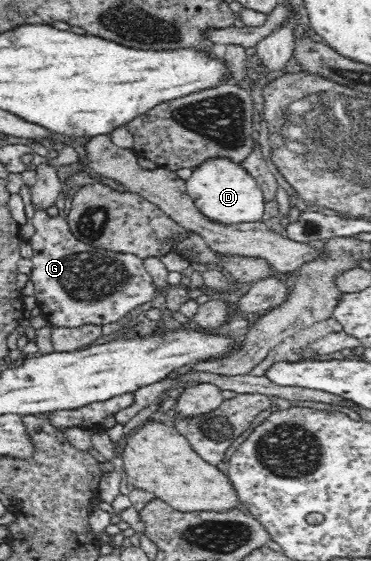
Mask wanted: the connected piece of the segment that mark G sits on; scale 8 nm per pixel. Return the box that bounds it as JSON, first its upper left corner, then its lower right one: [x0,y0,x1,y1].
[28,207,163,327]

